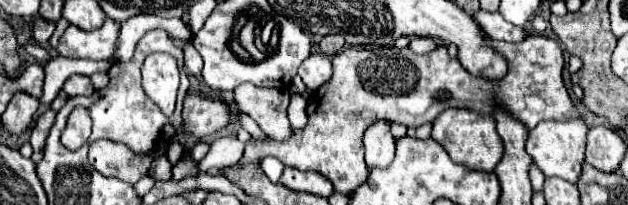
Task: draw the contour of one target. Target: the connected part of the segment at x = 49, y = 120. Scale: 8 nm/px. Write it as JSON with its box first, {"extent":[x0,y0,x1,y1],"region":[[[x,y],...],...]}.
{"extent":[30,109,56,152],"region":[[[49,109],[36,120],[36,126],[34,126],[34,130],[32,130],[32,136],[30,136],[30,144],[32,144],[32,148],[34,148],[36,152],[40,152],[40,150],[44,148],[46,136],[48,136],[55,119],[56,112]]]}

